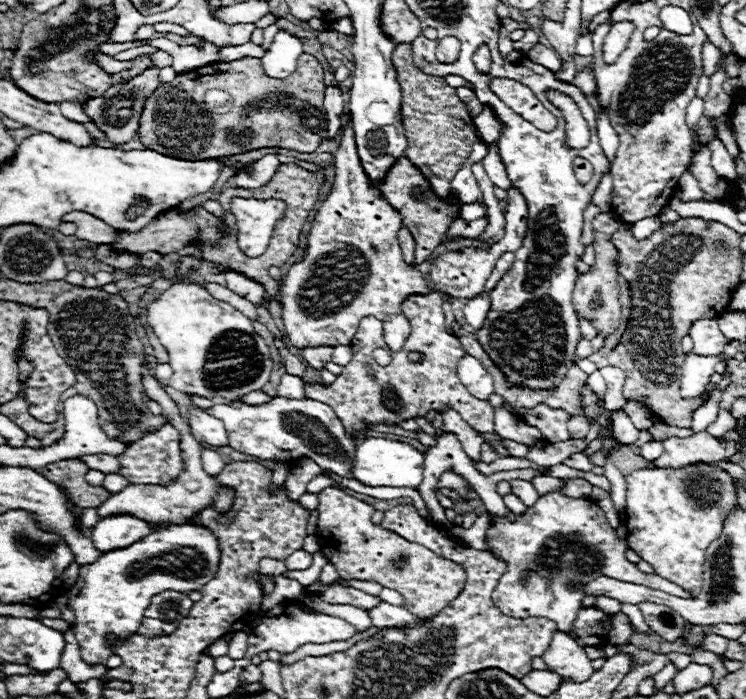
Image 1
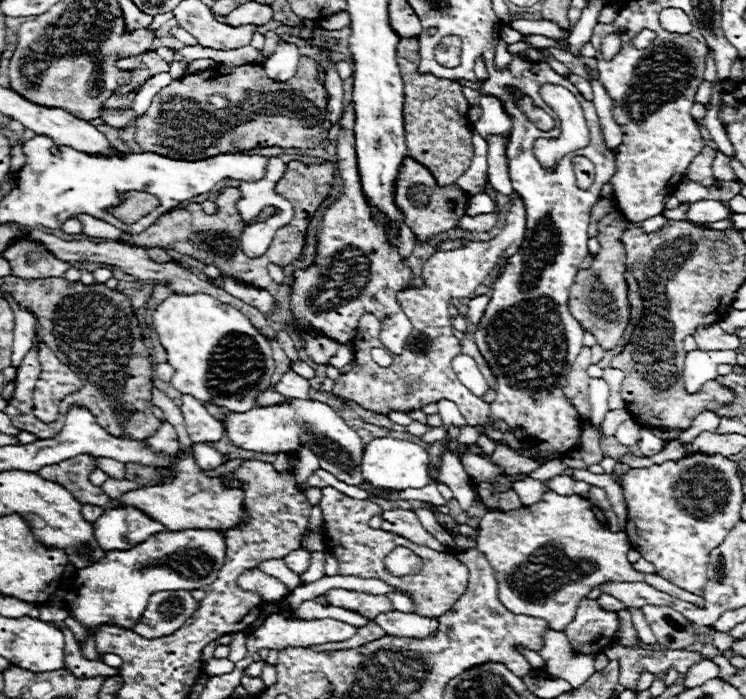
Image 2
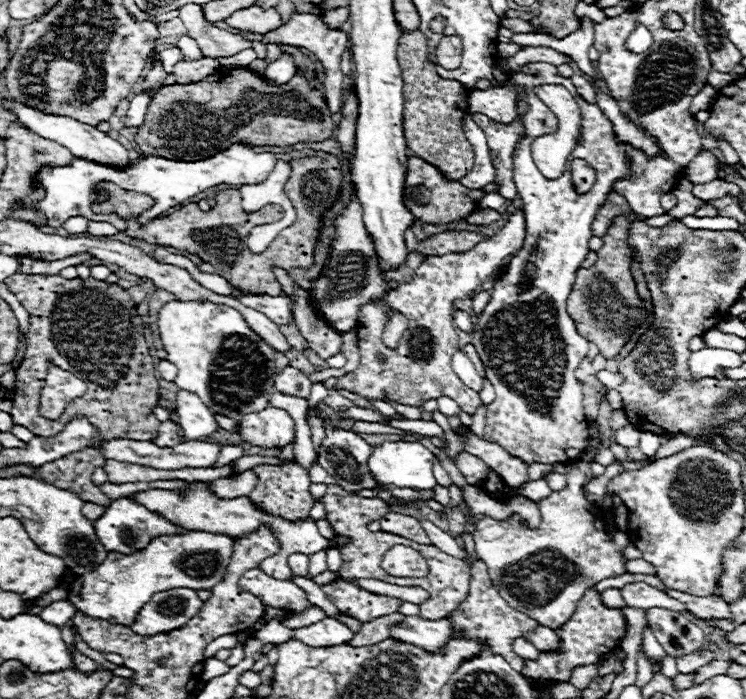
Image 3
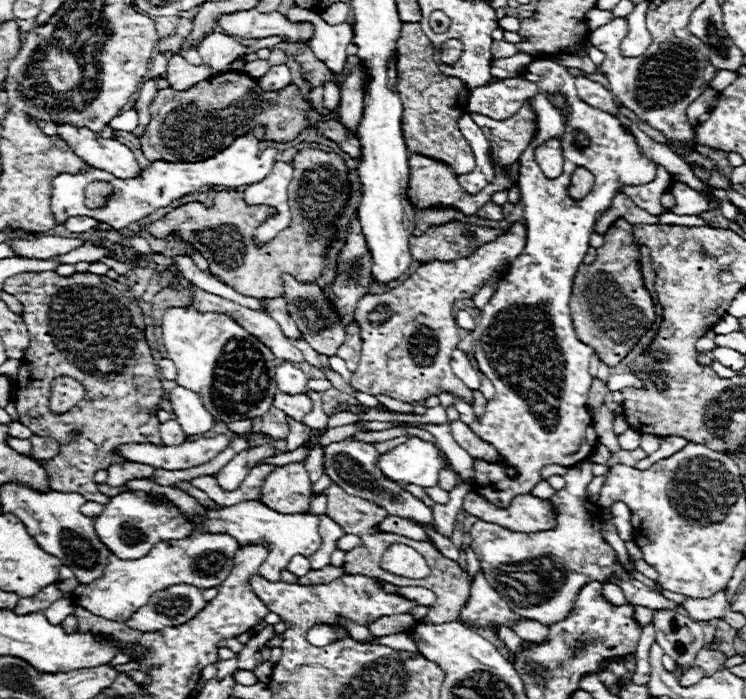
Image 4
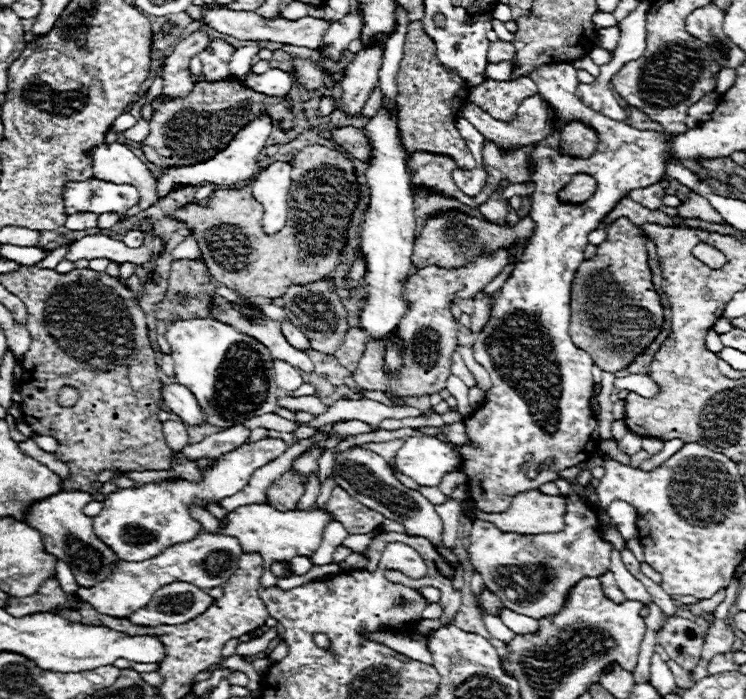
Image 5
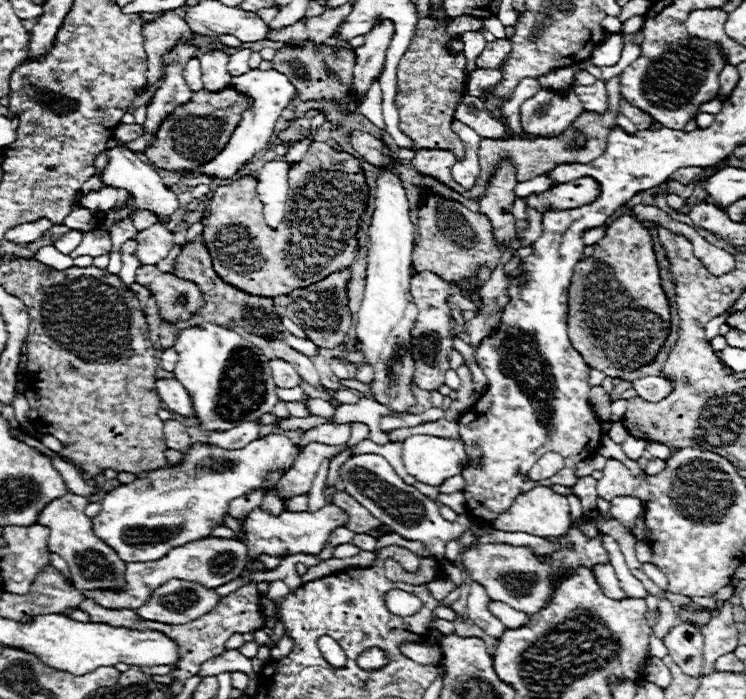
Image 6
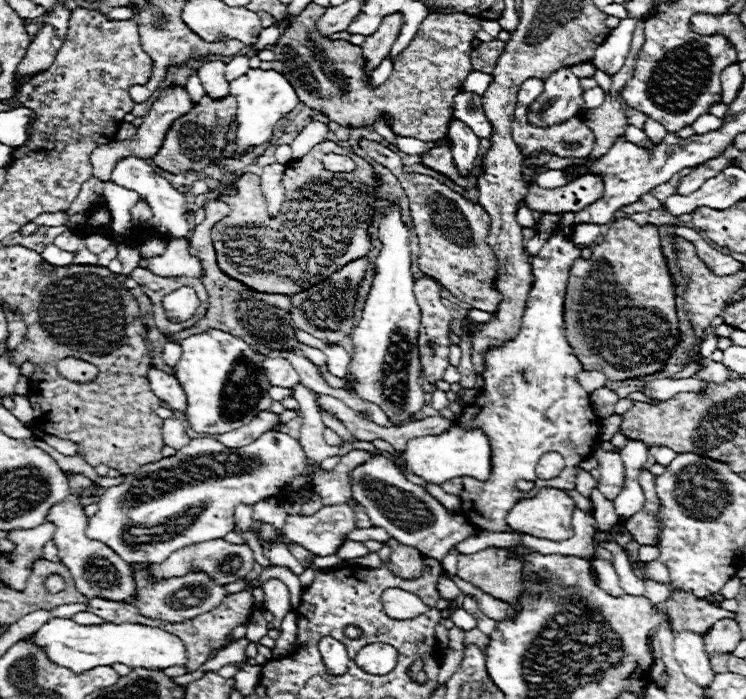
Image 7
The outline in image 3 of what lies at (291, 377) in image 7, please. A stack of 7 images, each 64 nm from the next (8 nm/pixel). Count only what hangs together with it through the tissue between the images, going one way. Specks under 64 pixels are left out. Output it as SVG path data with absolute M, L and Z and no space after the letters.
M286 366L274 380L274 388L282 394L288 396L298 396L298 398L308 398L310 396L310 388L312 382L298 370L292 366Z

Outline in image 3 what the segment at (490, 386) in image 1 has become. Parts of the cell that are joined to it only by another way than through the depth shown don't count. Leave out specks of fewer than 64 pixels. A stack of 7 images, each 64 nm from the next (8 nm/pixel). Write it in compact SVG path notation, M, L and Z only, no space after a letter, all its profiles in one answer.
M456 352L456 354L452 356L452 370L456 372L456 376L458 376L468 388L472 388L472 390L476 390L476 392L482 390L482 382L484 382L482 376L476 372L472 360L470 360L468 356L464 356L462 352Z

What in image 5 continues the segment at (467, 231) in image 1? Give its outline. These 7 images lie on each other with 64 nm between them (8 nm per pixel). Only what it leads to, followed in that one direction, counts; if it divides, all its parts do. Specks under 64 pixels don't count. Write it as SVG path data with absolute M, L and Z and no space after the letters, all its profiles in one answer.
M502 184L502 186L480 206L480 214L482 214L486 220L490 220L490 222L494 222L494 224L500 224L500 226L506 226L506 216L508 216L508 210L506 210L508 200L504 200L504 198L500 196L504 188L506 188L506 184Z

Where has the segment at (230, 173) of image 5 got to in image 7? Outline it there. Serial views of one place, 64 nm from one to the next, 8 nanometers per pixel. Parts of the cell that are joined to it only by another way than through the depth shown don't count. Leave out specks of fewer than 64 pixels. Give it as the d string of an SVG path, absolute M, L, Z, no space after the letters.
M250 68L242 78L232 80L230 94L236 96L238 100L238 130L236 130L236 140L230 142L222 152L222 156L218 158L220 166L226 166L228 160L242 158L250 146L260 146L268 142L272 138L276 122L300 102L292 84L280 72L260 70L260 68Z

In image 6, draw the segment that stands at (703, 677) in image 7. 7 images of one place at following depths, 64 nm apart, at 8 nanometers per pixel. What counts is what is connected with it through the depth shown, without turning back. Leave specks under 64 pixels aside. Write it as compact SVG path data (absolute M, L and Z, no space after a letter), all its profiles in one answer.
M676 624L664 638L664 646L684 674L698 678L702 670L702 632L692 624Z

